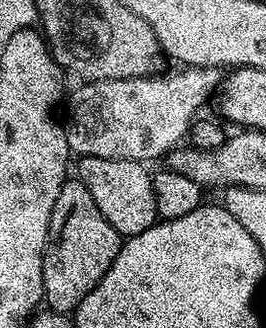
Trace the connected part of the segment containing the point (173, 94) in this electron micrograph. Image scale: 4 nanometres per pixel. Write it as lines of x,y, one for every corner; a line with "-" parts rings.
191,65
179,70
175,77
147,75
79,84
71,97
69,94
70,118
64,121
71,154
78,159
95,157
151,163
179,148
182,136
185,138
191,132
197,109
219,92
224,80
219,67

